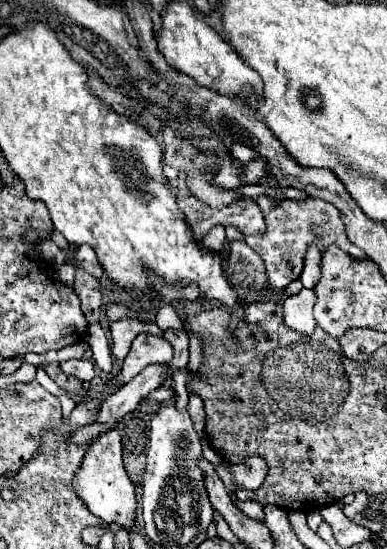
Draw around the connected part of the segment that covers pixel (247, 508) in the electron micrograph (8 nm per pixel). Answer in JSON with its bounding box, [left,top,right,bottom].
[233,500,264,521]

